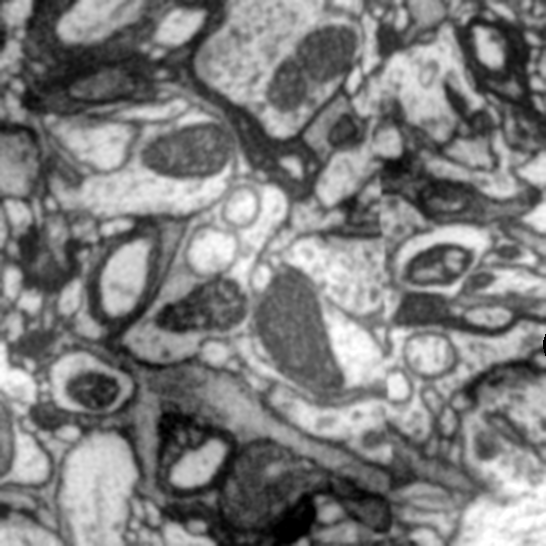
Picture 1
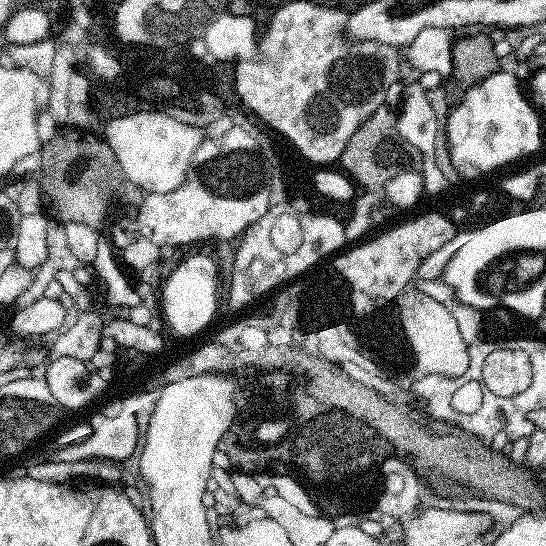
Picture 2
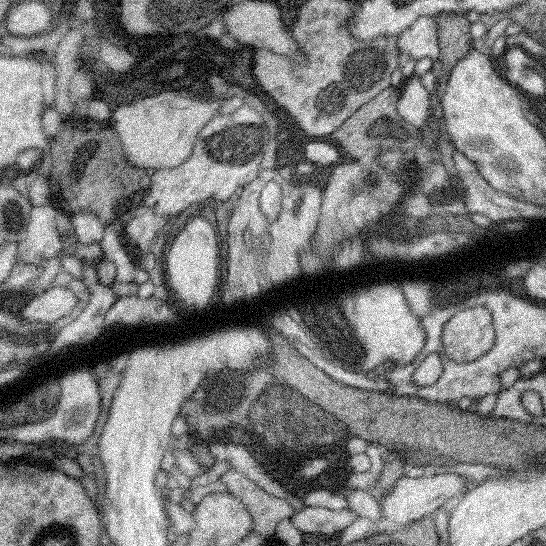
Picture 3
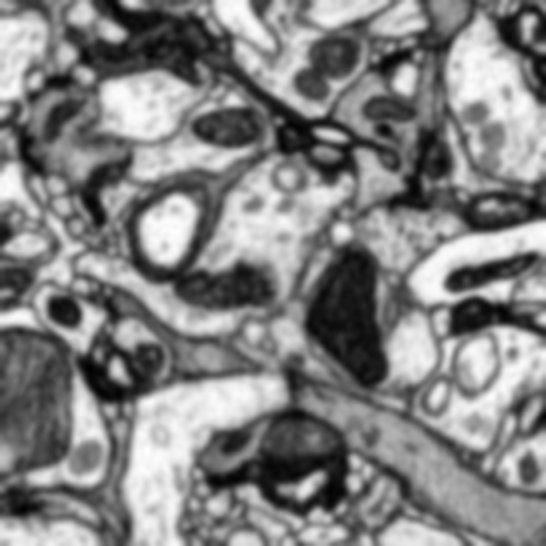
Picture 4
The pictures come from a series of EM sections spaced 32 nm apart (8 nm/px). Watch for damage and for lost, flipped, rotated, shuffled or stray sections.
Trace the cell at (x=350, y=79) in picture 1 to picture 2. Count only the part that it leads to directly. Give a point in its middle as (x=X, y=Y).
(x=395, y=96)

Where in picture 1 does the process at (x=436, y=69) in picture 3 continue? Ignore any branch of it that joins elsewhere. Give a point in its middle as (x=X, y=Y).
(x=426, y=8)

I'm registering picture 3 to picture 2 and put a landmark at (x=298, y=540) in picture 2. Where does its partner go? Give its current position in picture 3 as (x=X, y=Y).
(x=258, y=514)

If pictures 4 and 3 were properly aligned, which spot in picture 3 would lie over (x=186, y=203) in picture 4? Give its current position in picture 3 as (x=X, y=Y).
(x=206, y=229)

